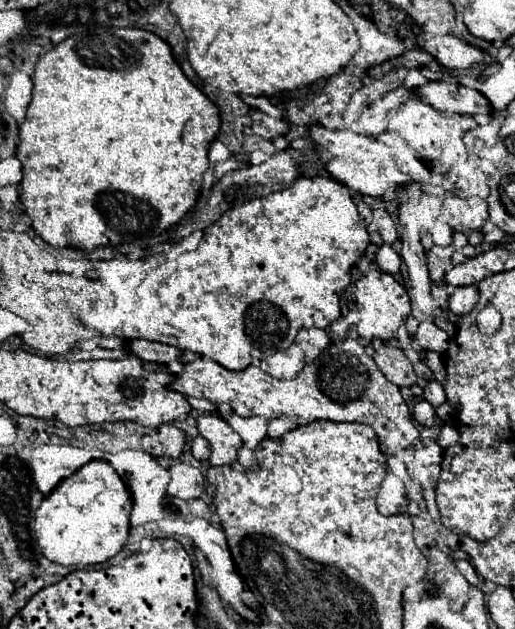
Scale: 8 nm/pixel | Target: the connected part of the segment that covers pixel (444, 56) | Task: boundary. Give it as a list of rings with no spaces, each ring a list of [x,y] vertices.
[[[435,35],[429,37],[423,43],[423,49],[427,53],[433,55],[433,59],[445,67],[445,69],[465,69],[471,63],[479,61],[483,51],[469,45],[469,43],[461,43],[457,37],[453,35]]]

